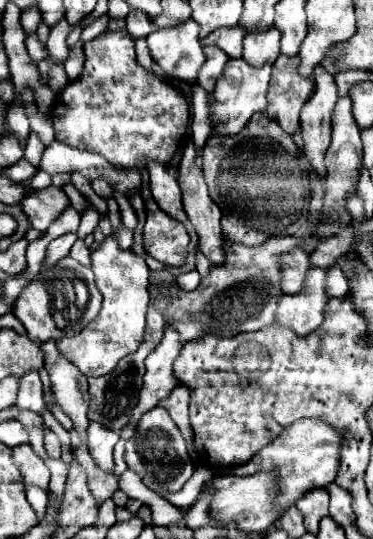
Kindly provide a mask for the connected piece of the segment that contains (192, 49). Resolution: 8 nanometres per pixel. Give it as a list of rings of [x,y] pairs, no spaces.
[[[190,18],[182,28],[156,30],[148,36],[152,58],[170,78],[194,82],[200,66],[204,64],[204,52],[198,38],[198,24]]]

